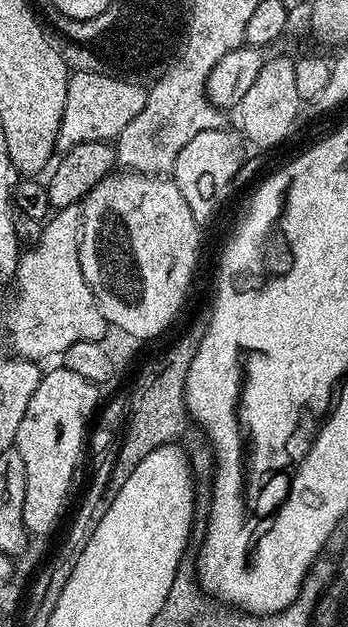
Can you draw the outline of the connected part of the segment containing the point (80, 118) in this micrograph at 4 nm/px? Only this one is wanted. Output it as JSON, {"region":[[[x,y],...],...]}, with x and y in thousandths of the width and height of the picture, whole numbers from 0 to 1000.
{"region":[[[221,112],[195,129],[190,174],[178,180],[178,199],[161,220],[164,236],[175,242],[190,242],[213,231],[247,225],[330,223],[351,212],[351,206],[362,206],[362,199],[374,193],[385,193],[385,187],[397,187],[397,180],[408,180],[422,159],[425,145],[388,129],[371,129],[328,120],[284,120],[276,113]]]}

